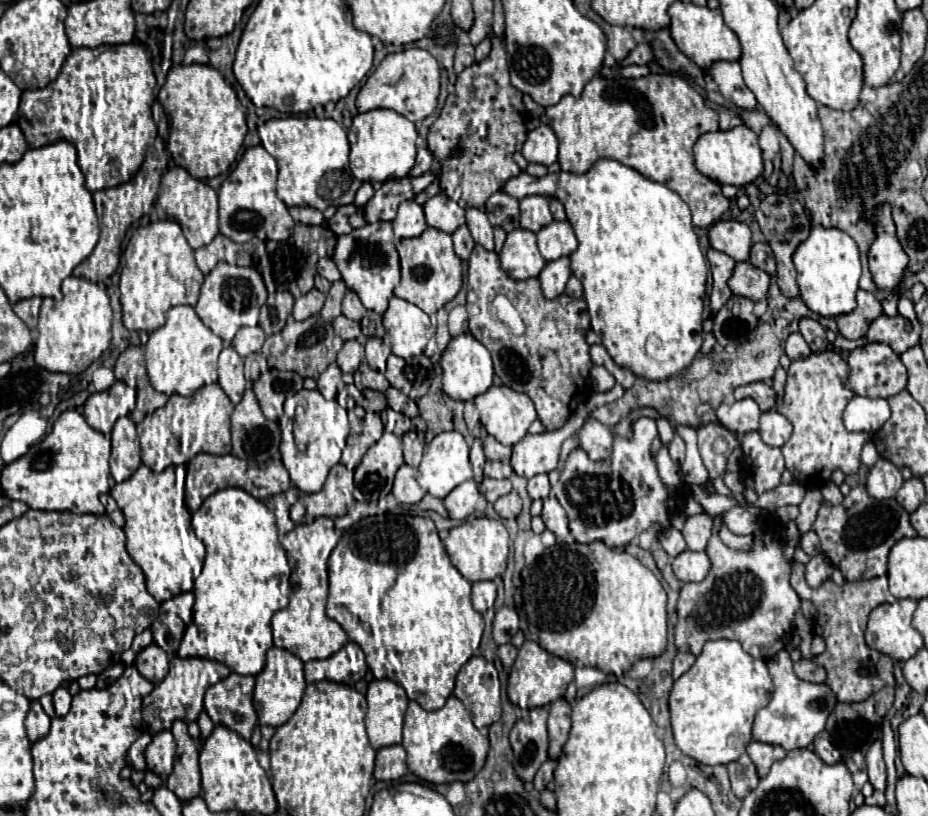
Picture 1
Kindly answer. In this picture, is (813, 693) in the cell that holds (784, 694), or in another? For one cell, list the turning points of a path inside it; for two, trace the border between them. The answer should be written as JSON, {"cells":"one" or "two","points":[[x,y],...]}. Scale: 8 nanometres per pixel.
{"cells":"one","points":[[791,700]]}

